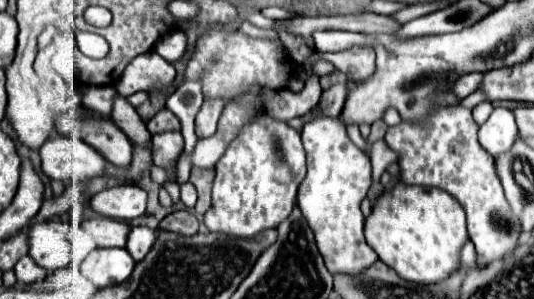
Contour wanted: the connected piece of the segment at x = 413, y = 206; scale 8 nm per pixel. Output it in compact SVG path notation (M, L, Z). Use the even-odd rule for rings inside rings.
M400 181L376 199L372 213L364 221L364 235L366 243L376 251L378 259L392 267L402 279L408 279L412 283L438 283L440 279L446 279L460 267L460 249L468 239L464 209L450 193L434 187L404 185Z

